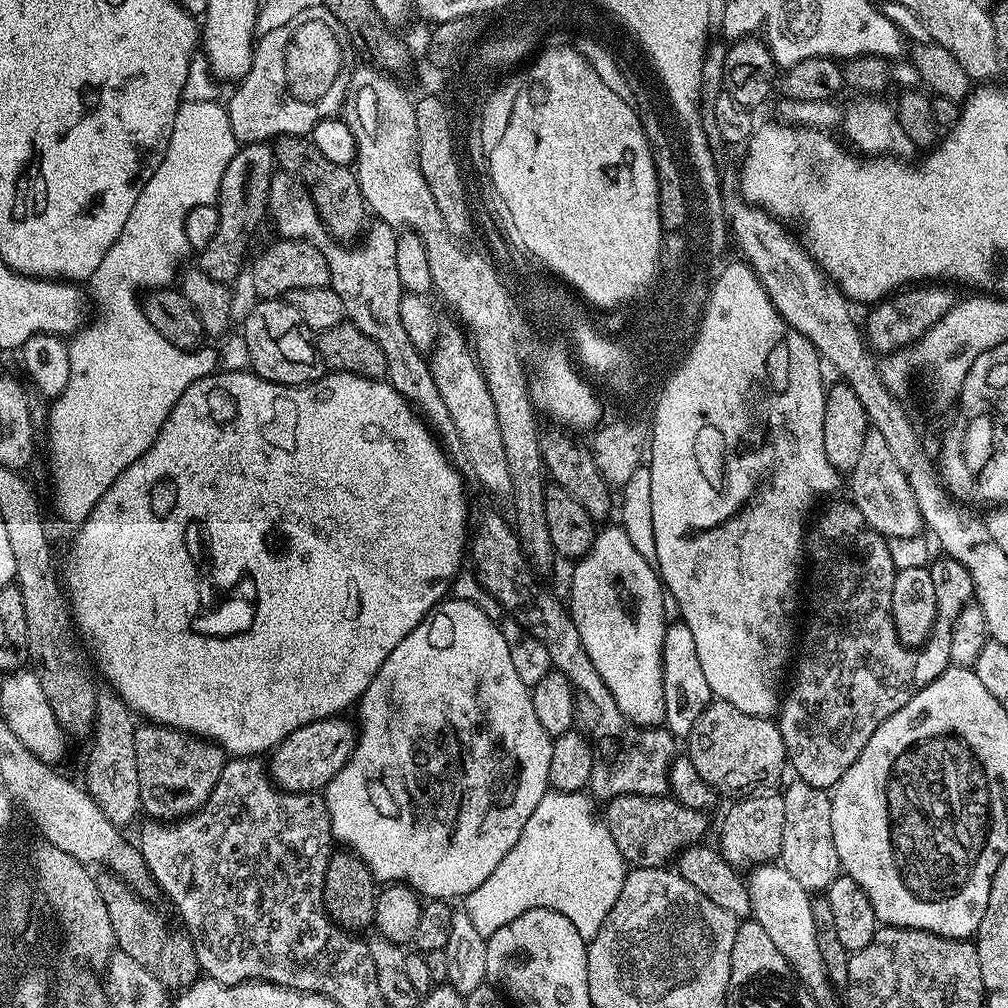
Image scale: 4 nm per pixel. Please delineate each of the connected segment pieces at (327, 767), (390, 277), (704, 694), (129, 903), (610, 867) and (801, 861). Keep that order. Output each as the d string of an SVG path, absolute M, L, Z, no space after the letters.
M329 718L327 720L315 720L298 730L294 730L284 741L276 745L271 753L272 768L270 764L270 776L277 789L286 793L298 794L298 792L316 792L328 787L328 783L335 778L346 766L348 759L352 757L355 748L355 740L358 732L352 728L344 718Z
M376 222L363 233L360 241L364 241L357 248L341 246L336 242L327 245L324 248L324 257L328 259L332 275L330 287L336 291L338 298L342 298L347 323L362 330L362 334L366 334L374 342L378 342L382 354L386 354L388 383L393 384L403 396L408 397L409 401L436 402L439 401L440 395L434 386L429 361L425 357L424 360L420 357L423 356L421 349L410 342L410 337L402 326L402 318L399 316L400 300L405 296L405 290L398 278L397 235L397 229L393 225Z
M683 622L669 623L664 630L662 646L662 670L664 671L664 719L663 727L677 738L686 738L713 699L706 674L702 674L702 662L698 662L698 646L694 646L694 634Z
M123 886L109 888L104 893L104 908L110 910L110 926L114 926L116 948L134 958L134 962L138 962L138 966L146 969L166 990L189 988L201 975L191 938L183 931L175 932L168 928L167 922L132 892L131 887Z
M583 791L545 792L518 842L484 879L482 886L471 889L466 897L466 911L478 934L487 938L499 928L505 928L530 908L530 902L522 904L522 900L536 900L536 892L542 888L550 890L550 886L554 886L553 911L562 908L564 902L564 917L576 920L575 929L592 930L598 926L596 908L606 908L608 898L616 904L622 894L626 861L607 827L596 821L592 803L593 797Z
M794 780L784 792L786 823L783 826L782 846L779 861L781 869L789 879L804 890L820 888L826 890L841 873L840 859L834 846L830 825L831 795L823 788L810 786L801 780Z

